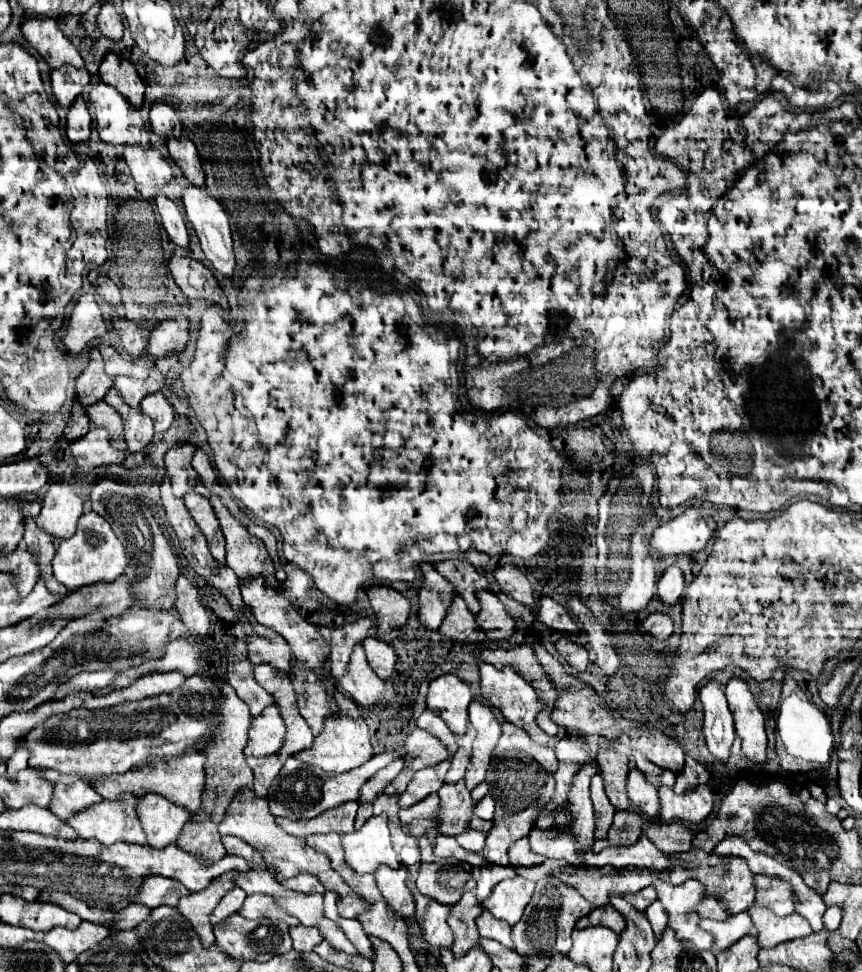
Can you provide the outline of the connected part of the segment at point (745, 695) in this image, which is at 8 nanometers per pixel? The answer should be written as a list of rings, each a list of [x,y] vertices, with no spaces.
[[[732,676],[726,684],[728,706],[734,714],[736,732],[742,738],[744,754],[756,764],[766,760],[766,732],[764,732],[764,714],[754,700],[748,684],[740,676]]]

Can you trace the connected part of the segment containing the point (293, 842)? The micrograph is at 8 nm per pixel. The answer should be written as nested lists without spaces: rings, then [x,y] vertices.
[[[244,788],[244,790],[240,790],[234,796],[234,800],[230,802],[230,808],[228,808],[228,812],[226,812],[224,820],[222,820],[222,826],[218,826],[218,832],[246,840],[252,848],[256,848],[264,856],[266,864],[272,866],[278,872],[280,878],[292,878],[292,876],[302,874],[302,872],[310,872],[310,874],[318,876],[320,882],[326,886],[326,890],[334,890],[338,894],[338,912],[340,912],[340,916],[344,916],[344,918],[358,918],[362,912],[368,912],[370,910],[368,902],[364,898],[360,898],[340,878],[340,874],[336,870],[332,870],[330,860],[324,854],[318,854],[314,848],[306,846],[302,838],[294,838],[294,836],[286,834],[276,824],[276,818],[270,814],[268,800],[256,796],[252,790]]]

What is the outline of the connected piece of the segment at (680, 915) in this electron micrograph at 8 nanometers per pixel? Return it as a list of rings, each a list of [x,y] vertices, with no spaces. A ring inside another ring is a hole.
[[[656,880],[654,886],[656,886],[656,890],[658,890],[658,900],[662,902],[662,906],[664,906],[666,914],[668,914],[668,926],[674,928],[676,938],[678,938],[678,940],[690,940],[690,942],[694,942],[698,948],[712,948],[714,936],[698,926],[700,916],[698,916],[696,910],[694,910],[694,908],[702,902],[702,898],[706,898],[706,888],[704,888],[704,884],[698,882],[698,880],[686,880],[686,882],[680,884],[680,886],[672,886],[672,884],[664,882],[664,880]]]

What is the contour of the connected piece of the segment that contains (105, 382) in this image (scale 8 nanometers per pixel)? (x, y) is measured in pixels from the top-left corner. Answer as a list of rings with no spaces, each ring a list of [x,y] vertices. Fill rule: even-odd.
[[[96,348],[92,350],[92,360],[88,368],[76,378],[76,394],[82,404],[94,404],[106,396],[112,388],[112,378],[104,372],[104,362]]]

